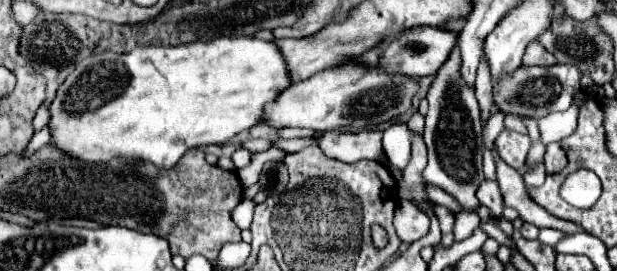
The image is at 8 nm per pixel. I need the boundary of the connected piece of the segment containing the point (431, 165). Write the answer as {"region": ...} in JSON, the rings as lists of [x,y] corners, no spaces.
{"region":[[[454,46],[448,62],[444,62],[426,94],[428,100],[428,114],[424,126],[424,142],[428,146],[428,164],[422,172],[422,178],[430,184],[436,184],[444,192],[448,192],[456,202],[462,206],[460,212],[454,214],[454,240],[462,241],[468,238],[474,228],[480,224],[476,208],[480,202],[474,198],[480,182],[484,180],[482,174],[482,124],[480,124],[480,110],[478,100],[474,96],[474,88],[462,82],[460,72],[460,46]]]}

